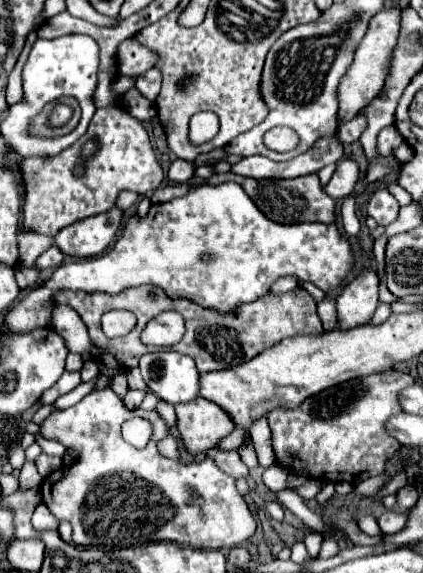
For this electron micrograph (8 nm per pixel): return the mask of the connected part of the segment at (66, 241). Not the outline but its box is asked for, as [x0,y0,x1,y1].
[54,207,124,257]

